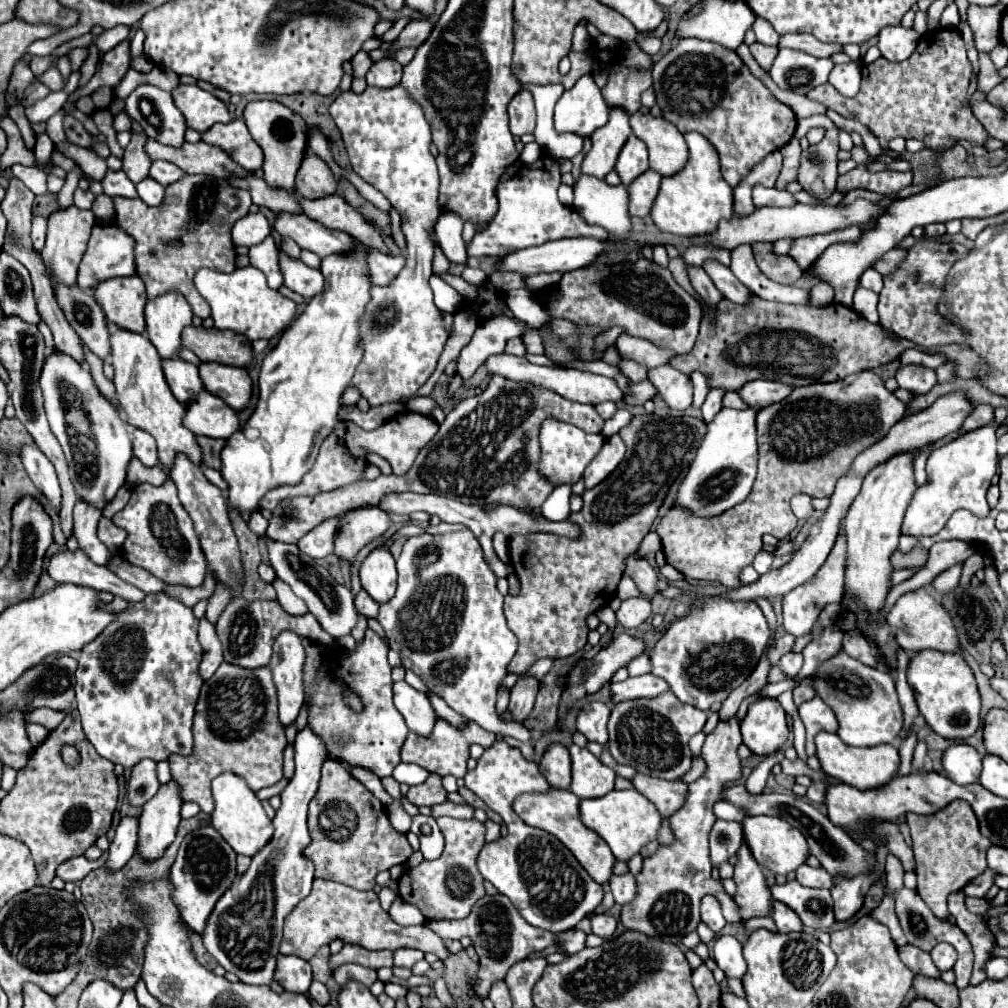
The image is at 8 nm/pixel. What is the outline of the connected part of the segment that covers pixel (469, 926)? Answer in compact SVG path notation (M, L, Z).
M503 894L481 898L481 902L477 902L477 906L473 906L471 914L465 920L433 920L433 922L427 922L427 926L441 938L463 938L463 936L471 938L471 942L479 954L479 970L475 976L475 994L479 1000L485 1000L489 996L493 982L505 980L509 968L515 962L525 960L535 950L545 950L549 944L559 942L559 938L555 934L529 926L521 918L517 908L509 902L509 898L505 898Z

